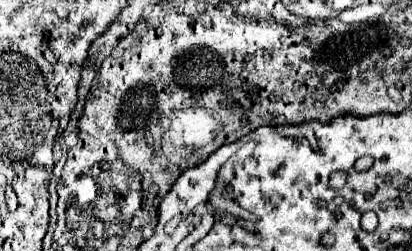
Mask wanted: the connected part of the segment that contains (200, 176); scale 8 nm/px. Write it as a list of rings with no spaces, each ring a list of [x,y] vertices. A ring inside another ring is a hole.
[[[238,143],[222,145],[216,149],[202,165],[186,169],[178,181],[172,185],[168,195],[160,205],[160,223],[168,221],[172,215],[188,215],[196,205],[206,203],[214,191],[214,179],[218,169],[236,153]],[[166,217],[166,219],[164,219]]]

